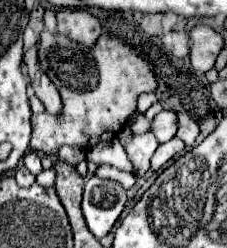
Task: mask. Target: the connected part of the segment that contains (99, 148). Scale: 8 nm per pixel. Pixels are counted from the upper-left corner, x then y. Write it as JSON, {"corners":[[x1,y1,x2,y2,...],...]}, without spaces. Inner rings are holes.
{"corners":[[111,139,107,143,99,143,95,145,91,151,87,151,87,159,97,163,97,165,113,165,113,167,119,167,123,171,133,171,131,167,131,161,127,159,127,153,121,145,119,139]]}

